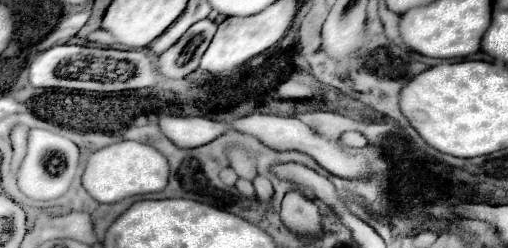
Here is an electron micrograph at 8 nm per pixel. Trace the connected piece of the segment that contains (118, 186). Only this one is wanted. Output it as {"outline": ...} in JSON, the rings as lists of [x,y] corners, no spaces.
{"outline":[[[116,142],[88,156],[86,170],[82,174],[82,186],[94,200],[112,204],[128,196],[164,190],[168,184],[168,170],[166,158],[156,148],[142,142]]]}

